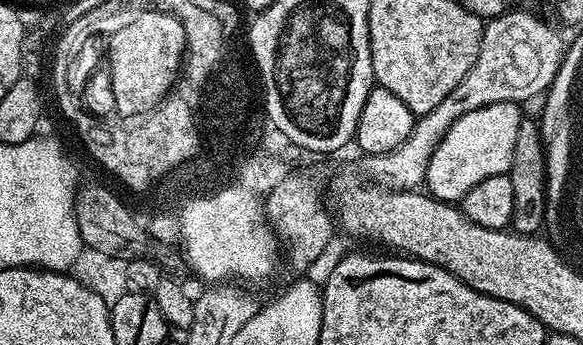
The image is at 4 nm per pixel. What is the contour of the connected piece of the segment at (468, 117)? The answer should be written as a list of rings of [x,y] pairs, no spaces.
[[[514,102],[497,103],[477,108],[461,116],[461,120],[457,120],[457,124],[453,124],[453,128],[445,132],[439,147],[433,152],[433,158],[429,160],[425,186],[431,197],[438,198],[441,202],[455,204],[463,199],[465,192],[469,192],[469,188],[473,188],[473,184],[481,184],[481,180],[489,176],[508,173],[513,160],[513,144],[517,141],[517,128],[523,123],[525,117],[524,111],[519,110],[522,109]]]

